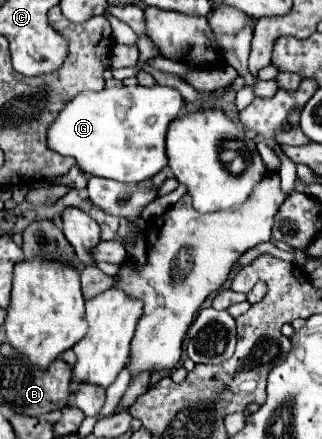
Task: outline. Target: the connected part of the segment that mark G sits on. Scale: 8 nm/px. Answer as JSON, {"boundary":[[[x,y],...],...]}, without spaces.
{"boundary":[[[114,85],[114,87],[104,87],[102,91],[82,91],[78,93],[68,105],[62,109],[62,113],[52,121],[48,127],[48,149],[76,159],[76,165],[80,171],[86,175],[96,175],[96,177],[106,177],[122,183],[140,183],[150,177],[154,177],[158,171],[162,171],[168,165],[166,159],[166,131],[168,123],[176,119],[184,109],[184,99],[182,95],[172,89],[172,87],[162,87],[162,85],[152,85],[152,87],[126,87],[126,85]]]}

